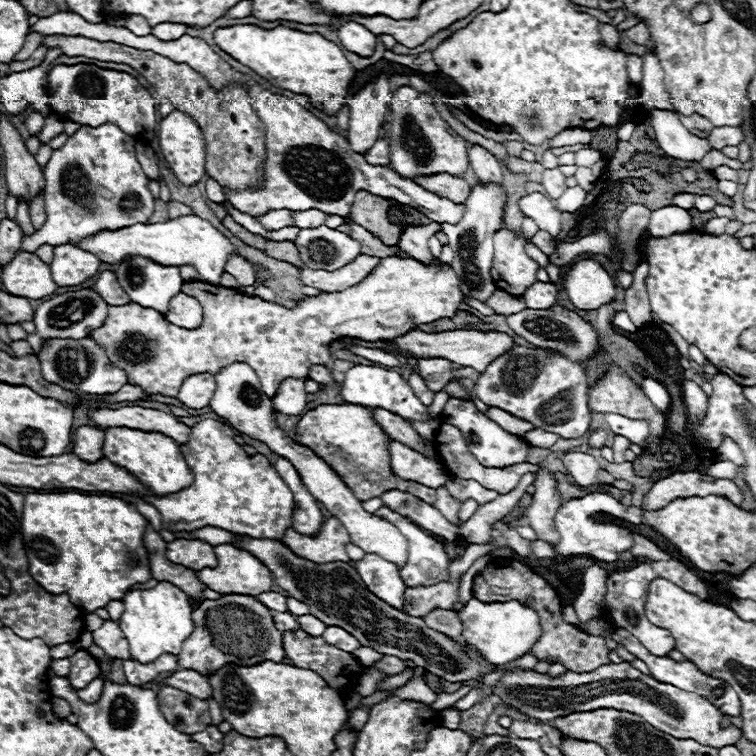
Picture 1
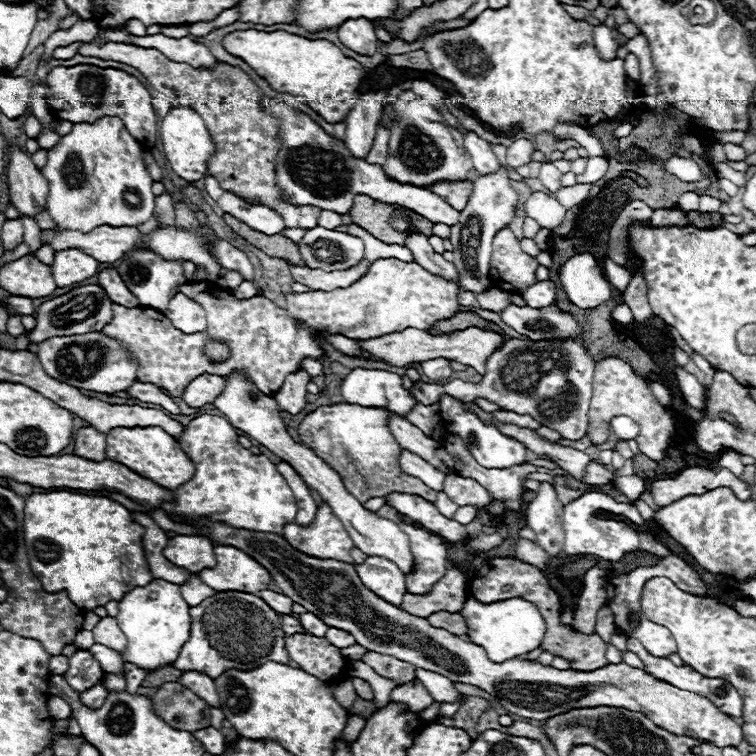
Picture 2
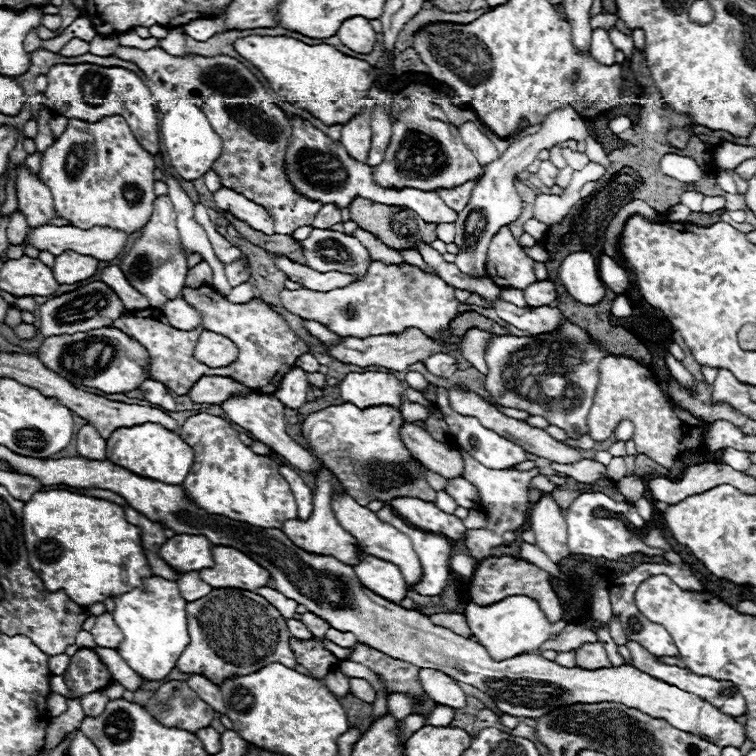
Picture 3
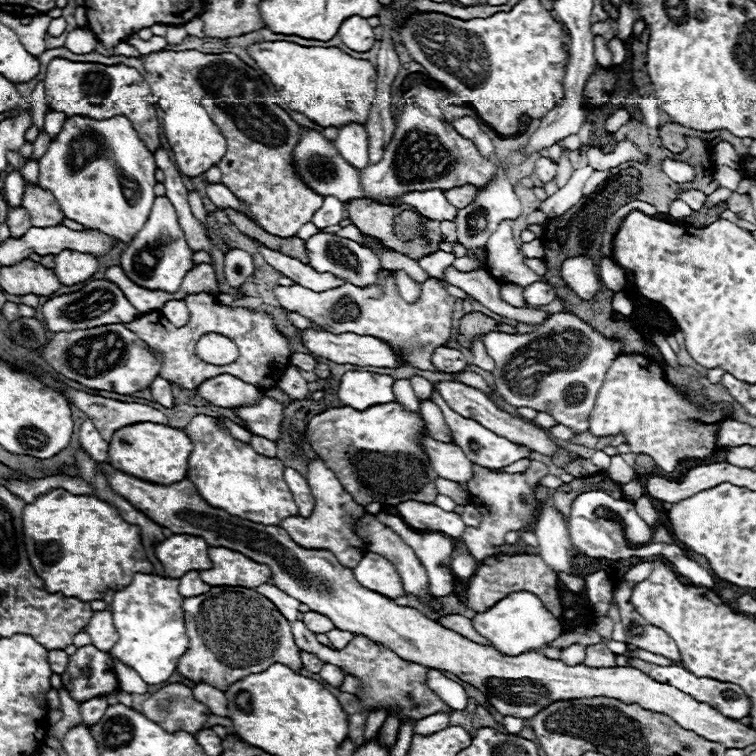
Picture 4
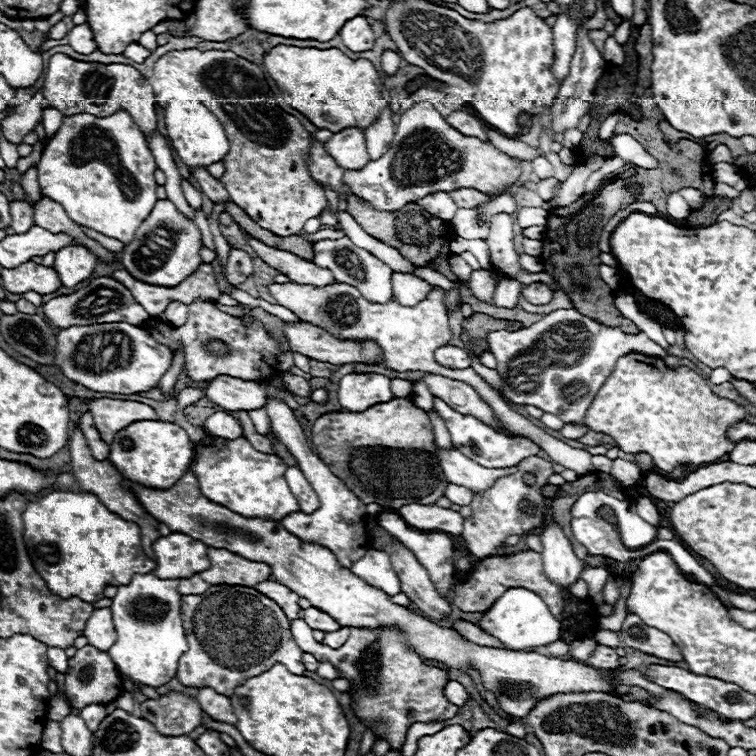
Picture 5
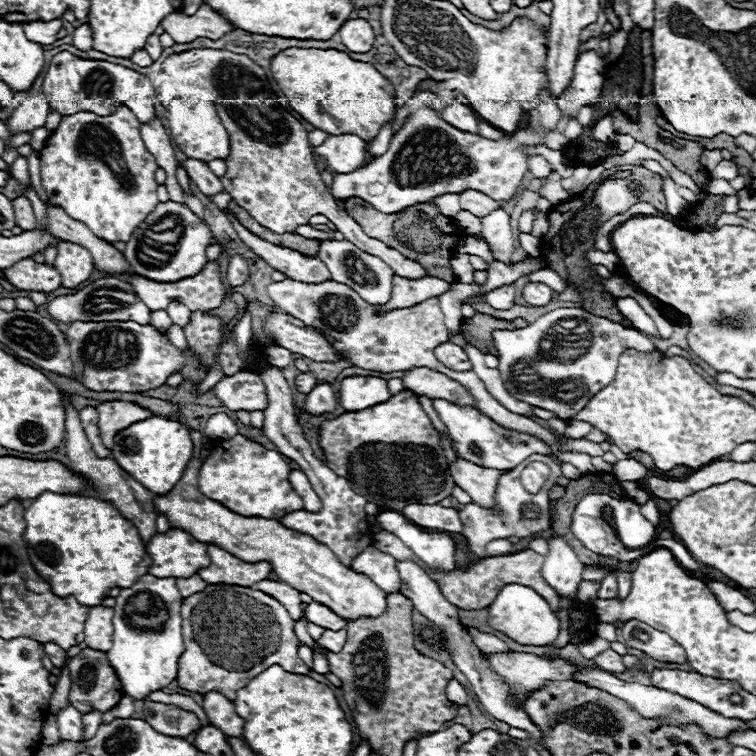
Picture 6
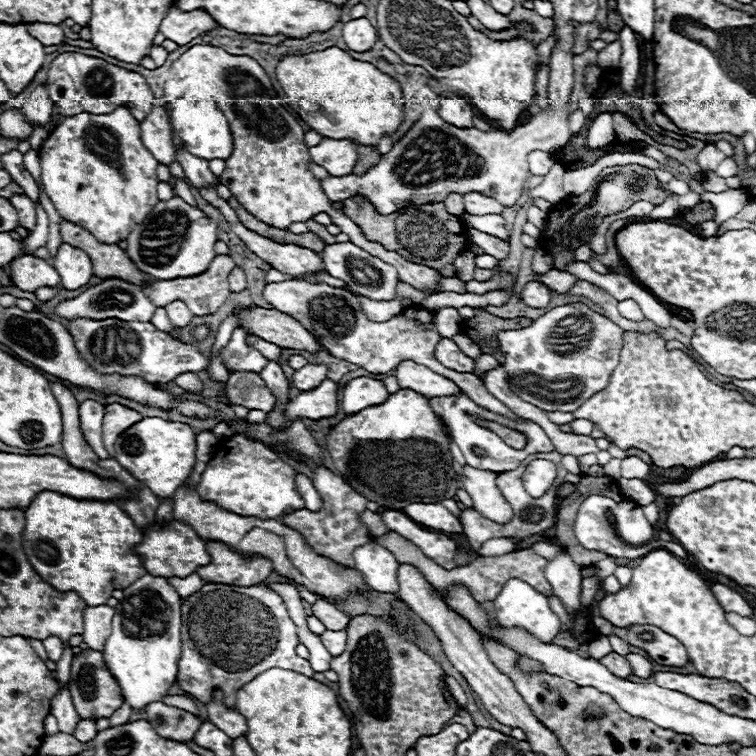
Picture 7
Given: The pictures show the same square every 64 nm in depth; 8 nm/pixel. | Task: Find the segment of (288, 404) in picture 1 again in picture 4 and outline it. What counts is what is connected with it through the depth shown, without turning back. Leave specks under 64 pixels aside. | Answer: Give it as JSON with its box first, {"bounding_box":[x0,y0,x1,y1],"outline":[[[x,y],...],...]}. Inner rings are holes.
{"bounding_box":[278,366,308,402],"outline":[[[296,366],[286,368],[284,376],[278,380],[278,388],[294,402],[308,398],[308,382],[300,376],[300,370]]]}

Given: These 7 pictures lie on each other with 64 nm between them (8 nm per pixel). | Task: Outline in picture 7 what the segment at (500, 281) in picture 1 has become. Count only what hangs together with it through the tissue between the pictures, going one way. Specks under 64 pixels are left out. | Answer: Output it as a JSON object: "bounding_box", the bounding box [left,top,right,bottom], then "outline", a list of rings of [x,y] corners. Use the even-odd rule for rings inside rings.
{"bounding_box":[470,214,578,294],"outline":[[[488,214],[488,216],[470,216],[472,226],[480,232],[486,232],[490,236],[496,236],[500,240],[510,240],[506,220],[502,214]],[[552,268],[552,270],[548,270],[546,274],[538,274],[538,280],[540,280],[542,284],[546,284],[550,290],[562,294],[562,292],[570,290],[578,278],[572,276],[572,274],[568,274],[568,272],[560,272],[560,270],[554,270],[554,268]]]}

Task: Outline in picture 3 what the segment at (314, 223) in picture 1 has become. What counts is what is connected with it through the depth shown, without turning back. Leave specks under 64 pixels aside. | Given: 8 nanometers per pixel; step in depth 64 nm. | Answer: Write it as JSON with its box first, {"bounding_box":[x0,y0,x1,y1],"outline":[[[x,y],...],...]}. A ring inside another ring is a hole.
{"bounding_box":[110,46,320,234],"outline":[[[118,46],[110,56],[134,62],[146,78],[160,84],[170,84],[180,98],[194,102],[208,118],[212,130],[222,140],[222,154],[212,164],[224,188],[240,192],[248,200],[268,208],[276,220],[276,234],[292,234],[300,226],[312,226],[320,204],[294,192],[284,174],[284,154],[290,144],[290,124],[286,114],[270,100],[260,80],[230,56],[214,58],[174,58],[162,48],[138,50]]]}

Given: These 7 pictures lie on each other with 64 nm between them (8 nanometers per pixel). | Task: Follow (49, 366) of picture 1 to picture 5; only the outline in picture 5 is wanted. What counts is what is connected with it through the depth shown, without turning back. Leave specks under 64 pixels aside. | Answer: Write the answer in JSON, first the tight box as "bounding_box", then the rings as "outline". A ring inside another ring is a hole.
{"bounding_box":[54,322,172,394],"outline":[[[124,322],[92,324],[84,328],[66,328],[56,334],[54,364],[66,378],[94,392],[138,394],[158,384],[172,364],[172,352],[138,326]]]}

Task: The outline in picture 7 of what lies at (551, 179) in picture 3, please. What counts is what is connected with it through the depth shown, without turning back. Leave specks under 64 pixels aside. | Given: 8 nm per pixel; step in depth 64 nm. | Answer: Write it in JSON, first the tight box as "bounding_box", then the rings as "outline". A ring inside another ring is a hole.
{"bounding_box":[528,150,552,176],"outline":[[[532,150],[528,154],[528,166],[530,166],[530,174],[534,176],[546,176],[548,170],[552,168],[552,158],[548,152],[542,152],[542,150]]]}

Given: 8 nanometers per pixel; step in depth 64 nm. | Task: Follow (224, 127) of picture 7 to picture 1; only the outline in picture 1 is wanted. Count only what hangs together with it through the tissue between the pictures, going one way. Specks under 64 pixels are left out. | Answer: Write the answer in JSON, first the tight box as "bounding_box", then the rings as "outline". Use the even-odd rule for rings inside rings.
{"bounding_box":[158,112,204,186],"outline":[[[172,112],[158,124],[158,140],[162,156],[172,174],[184,186],[194,186],[202,180],[204,172],[204,136],[196,122],[182,112]]]}

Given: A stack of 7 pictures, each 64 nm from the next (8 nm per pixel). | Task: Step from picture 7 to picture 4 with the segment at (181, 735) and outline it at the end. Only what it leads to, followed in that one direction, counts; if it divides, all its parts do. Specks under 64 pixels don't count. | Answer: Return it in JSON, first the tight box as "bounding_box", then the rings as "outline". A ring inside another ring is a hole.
{"bounding_box":[142,682,212,734],"outline":[[[170,682],[166,684],[164,688],[160,688],[158,692],[154,692],[144,704],[142,704],[142,714],[148,716],[152,722],[160,724],[166,732],[178,732],[178,730],[184,730],[184,732],[190,732],[190,734],[196,734],[206,722],[208,718],[212,716],[212,712],[208,710],[206,704],[198,702],[192,694],[192,690],[180,682]]]}

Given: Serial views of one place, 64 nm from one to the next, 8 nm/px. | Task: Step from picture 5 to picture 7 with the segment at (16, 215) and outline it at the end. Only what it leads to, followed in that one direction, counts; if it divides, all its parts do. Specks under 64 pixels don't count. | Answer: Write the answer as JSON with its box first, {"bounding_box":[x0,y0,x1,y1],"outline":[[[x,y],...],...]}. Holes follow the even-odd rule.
{"bounding_box":[10,194,36,230],"outline":[[[16,194],[16,196],[10,198],[10,204],[18,212],[18,224],[22,228],[26,228],[26,230],[34,230],[34,226],[36,226],[36,208],[34,208],[34,202],[28,196]]]}

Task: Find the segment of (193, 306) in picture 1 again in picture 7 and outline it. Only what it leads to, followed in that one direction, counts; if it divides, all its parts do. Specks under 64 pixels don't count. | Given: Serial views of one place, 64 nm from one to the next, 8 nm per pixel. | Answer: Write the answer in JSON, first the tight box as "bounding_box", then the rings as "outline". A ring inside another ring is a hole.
{"bounding_box":[166,300,194,328],"outline":[[[180,300],[170,302],[166,306],[166,312],[168,312],[168,318],[172,320],[172,324],[174,326],[180,326],[180,328],[188,326],[192,322],[192,318],[194,318],[194,314],[188,310],[188,306],[184,302],[180,302]]]}

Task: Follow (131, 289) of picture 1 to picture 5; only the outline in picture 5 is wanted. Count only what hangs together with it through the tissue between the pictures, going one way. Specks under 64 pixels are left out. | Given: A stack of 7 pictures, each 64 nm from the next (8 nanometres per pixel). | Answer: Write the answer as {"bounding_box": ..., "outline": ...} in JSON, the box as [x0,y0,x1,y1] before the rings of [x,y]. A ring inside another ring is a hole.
{"bounding_box":[120,200,202,288],"outline":[[[156,200],[148,220],[144,220],[144,224],[136,230],[134,240],[124,246],[120,260],[132,278],[152,286],[176,288],[186,276],[196,272],[198,266],[202,264],[198,256],[200,248],[202,248],[202,236],[196,224],[190,220],[184,220],[170,200]],[[156,234],[160,236],[158,244],[144,244],[150,236],[156,236]]]}

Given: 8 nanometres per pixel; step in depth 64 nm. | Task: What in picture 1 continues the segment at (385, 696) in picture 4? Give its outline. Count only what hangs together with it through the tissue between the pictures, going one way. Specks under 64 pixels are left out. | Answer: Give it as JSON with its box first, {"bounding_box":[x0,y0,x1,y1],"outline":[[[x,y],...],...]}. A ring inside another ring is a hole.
{"bounding_box":[270,610,406,674],"outline":[[[270,610],[270,614],[272,614],[272,620],[274,620],[274,626],[276,626],[280,632],[292,630],[292,628],[300,628],[298,622],[296,622],[296,618],[294,618],[294,614],[290,614],[290,612]],[[384,656],[378,664],[374,664],[376,668],[380,668],[380,670],[384,670],[386,674],[398,674],[398,672],[402,672],[404,668],[406,668],[406,664],[400,660],[400,658],[396,658],[396,656]]]}

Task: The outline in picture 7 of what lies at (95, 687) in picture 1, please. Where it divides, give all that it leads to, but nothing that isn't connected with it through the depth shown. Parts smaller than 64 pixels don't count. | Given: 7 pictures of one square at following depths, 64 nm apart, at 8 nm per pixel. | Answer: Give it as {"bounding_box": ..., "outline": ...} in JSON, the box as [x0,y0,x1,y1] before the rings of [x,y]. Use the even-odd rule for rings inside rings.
{"bounding_box":[74,720,96,742],"outline":[[[80,720],[80,724],[76,726],[74,738],[80,742],[88,742],[96,736],[96,722],[94,720]]]}

